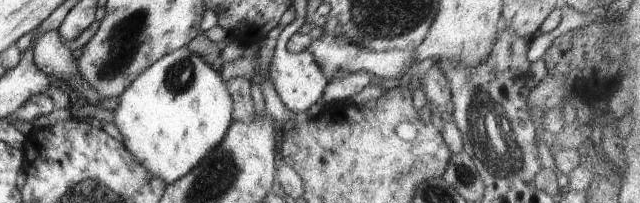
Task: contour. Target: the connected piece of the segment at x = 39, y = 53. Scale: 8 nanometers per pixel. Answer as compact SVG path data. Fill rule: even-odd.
M56 29L36 39L32 55L36 67L42 73L68 81L71 87L88 98L92 105L97 105L97 102L104 97L86 83L80 73L77 59L73 58L72 51L73 49L64 43Z

